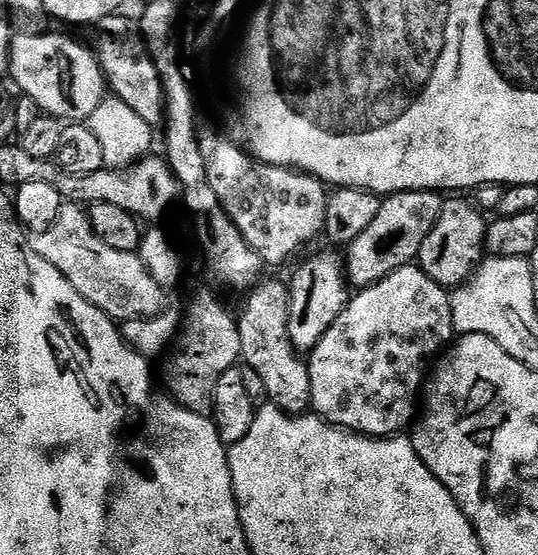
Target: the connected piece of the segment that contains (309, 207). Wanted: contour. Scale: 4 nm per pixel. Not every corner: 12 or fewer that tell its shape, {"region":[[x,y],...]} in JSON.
{"region":[[198,144],[222,207],[267,267],[323,237],[325,182]]}

